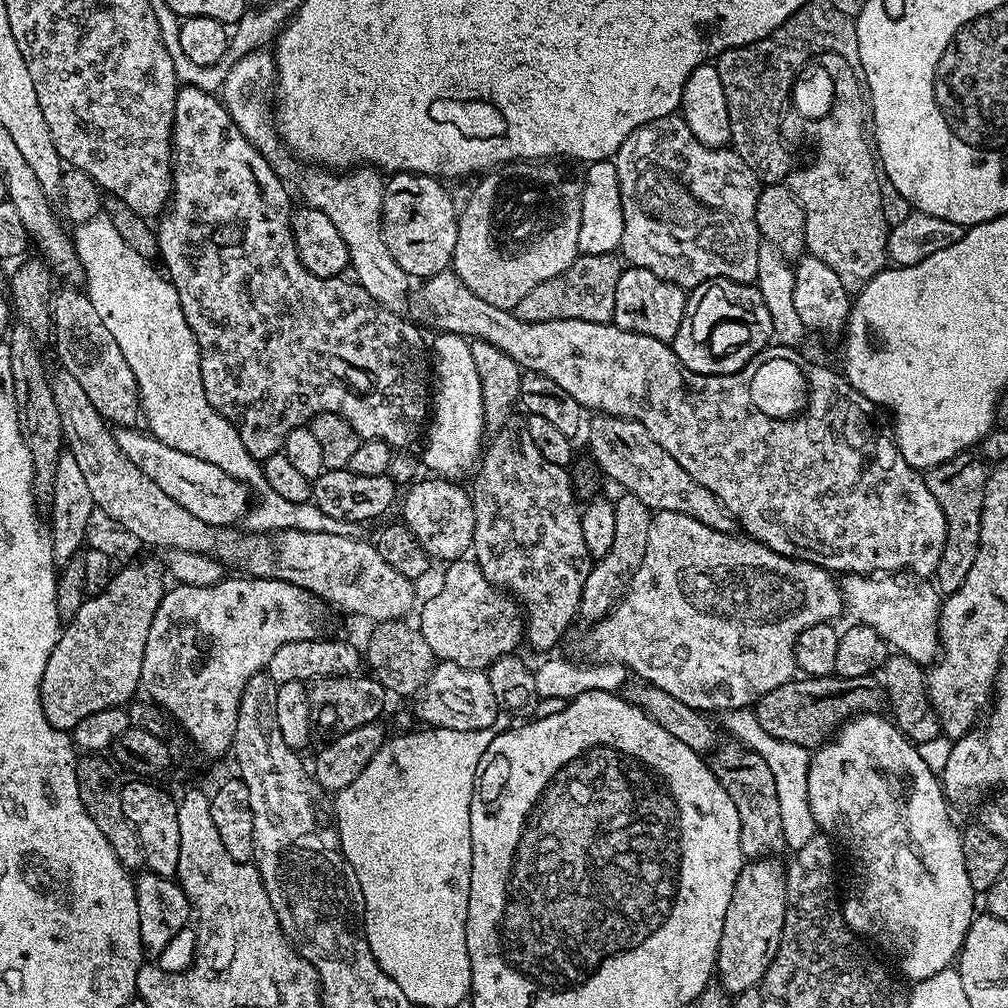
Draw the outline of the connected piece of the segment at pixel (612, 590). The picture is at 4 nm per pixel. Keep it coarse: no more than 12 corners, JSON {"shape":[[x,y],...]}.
{"shape":[[613,501],[613,545],[583,583],[579,617],[595,624],[642,564],[652,511]]}

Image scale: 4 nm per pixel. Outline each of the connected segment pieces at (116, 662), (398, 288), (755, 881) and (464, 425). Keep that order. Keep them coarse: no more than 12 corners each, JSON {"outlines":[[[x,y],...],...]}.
{"outlines":[[[163,565],[113,573],[59,633],[40,683],[56,729],[129,703]],[[304,166],[296,188],[349,250],[355,283],[400,310],[408,273],[384,241],[385,177]],[[749,860],[734,882],[718,983],[757,987],[782,942],[786,872]],[[465,337],[431,341],[422,464],[459,481],[486,444],[482,384]]]}

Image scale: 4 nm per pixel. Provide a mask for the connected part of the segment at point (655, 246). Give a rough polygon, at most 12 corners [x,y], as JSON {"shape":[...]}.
{"shape":[[673,114],[614,159],[619,251],[685,290],[758,274],[762,185]]}

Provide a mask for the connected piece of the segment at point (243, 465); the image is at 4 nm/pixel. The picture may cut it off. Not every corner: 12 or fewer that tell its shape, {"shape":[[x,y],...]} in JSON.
{"shape":[[107,214],[88,252],[94,310],[134,370],[147,431],[254,489],[247,531],[359,537],[274,494],[208,404],[200,347],[167,275]]}

